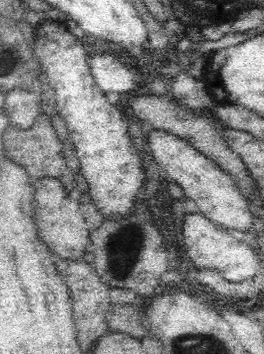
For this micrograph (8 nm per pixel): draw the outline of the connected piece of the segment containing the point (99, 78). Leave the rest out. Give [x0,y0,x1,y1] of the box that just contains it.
[89,55,136,97]

